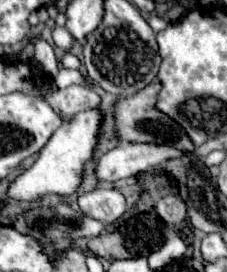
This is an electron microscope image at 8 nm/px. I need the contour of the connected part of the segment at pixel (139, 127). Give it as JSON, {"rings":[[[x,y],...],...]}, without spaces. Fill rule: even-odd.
{"rings":[[[154,79],[148,87],[144,87],[140,93],[132,95],[132,97],[126,97],[126,99],[120,99],[116,103],[116,115],[118,115],[118,137],[122,141],[138,141],[138,143],[144,143],[144,141],[156,141],[156,143],[170,143],[170,145],[176,145],[178,149],[192,149],[192,147],[186,147],[190,145],[184,129],[180,129],[180,125],[170,119],[166,113],[162,113],[158,107],[156,107],[156,101],[158,101],[158,91],[162,89],[162,83],[158,79]]]}

